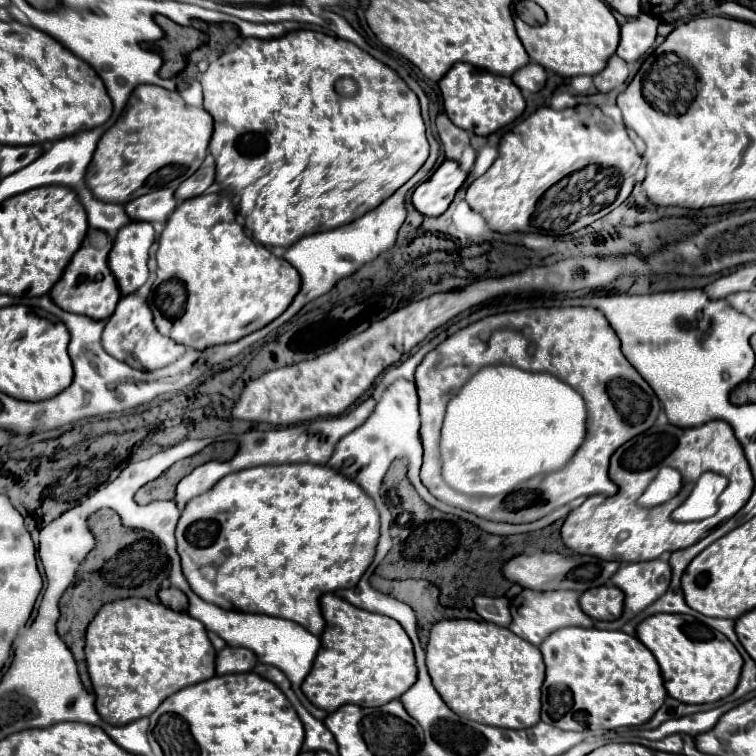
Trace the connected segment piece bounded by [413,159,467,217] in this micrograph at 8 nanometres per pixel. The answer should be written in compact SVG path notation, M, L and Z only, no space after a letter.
M445 159L443 165L413 193L413 205L429 217L441 215L453 201L457 189L467 179L467 173L461 171L459 163Z

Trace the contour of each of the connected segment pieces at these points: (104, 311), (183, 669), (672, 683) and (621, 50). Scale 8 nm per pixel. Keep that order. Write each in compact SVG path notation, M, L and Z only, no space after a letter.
M89 229L79 251L73 255L71 263L67 265L67 269L63 271L61 279L53 285L53 289L49 291L51 299L69 313L79 313L79 315L87 315L91 319L107 319L119 299L121 299L121 291L115 283L115 275L111 275L111 269L107 265L107 255L113 247L113 239L99 229Z
M139 597L105 603L97 611L87 627L85 657L97 711L111 725L149 717L175 691L215 675L215 649L203 623Z
M657 613L637 625L637 639L655 655L667 693L681 703L713 703L731 695L739 683L743 659L719 631L705 627L691 615Z
M645 13L621 25L621 43L617 47L617 55L627 63L637 61L653 45L657 25L659 21Z

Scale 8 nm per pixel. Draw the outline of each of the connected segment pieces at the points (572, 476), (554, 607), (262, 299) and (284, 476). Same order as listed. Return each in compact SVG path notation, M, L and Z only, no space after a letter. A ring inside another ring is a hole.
M549 307L549 309L561 309L561 311L547 311L547 309L523 309L523 311L511 311L511 313L499 313L485 317L477 323L471 323L469 327L457 331L455 335L447 337L435 351L427 353L427 359L417 367L415 385L419 395L419 413L421 413L421 441L423 441L423 467L421 467L421 481L429 489L431 495L435 495L439 501L459 507L463 511L475 513L481 519L487 521L505 521L505 523L531 523L537 521L557 507L569 503L571 499L577 499L581 495L615 495L617 485L609 479L607 467L609 457L617 447L621 447L625 441L633 439L635 435L641 435L647 431L659 413L659 399L653 393L653 389L647 385L647 381L633 369L633 365L625 359L621 353L621 343L617 333L611 329L607 319L601 311L591 307ZM487 365L513 365L523 371L531 373L551 373L557 379L563 379L569 387L575 387L579 395L583 395L587 403L587 443L575 451L575 459L563 467L563 471L553 471L551 475L539 475L535 479L523 481L517 491L511 491L507 495L495 495L495 497L471 497L461 495L459 491L447 487L441 477L441 455L439 455L439 437L441 437L441 423L445 417L445 407L449 399L483 367Z
M523 589L513 601L511 601L511 625L509 631L513 631L515 635L519 635L521 639L533 643L533 645L541 645L541 641L561 629L561 627L569 627L569 625L577 625L577 627L593 627L593 619L589 615L585 615L579 607L579 595L575 591L531 591L531 589Z
M221 193L187 199L173 211L159 237L155 273L155 285L159 285L159 281L169 281L171 277L185 281L185 313L171 323L169 337L185 347L193 347L199 351L213 345L237 341L271 323L291 305L293 297L299 293L301 287L299 273L291 263L281 257L275 257L267 247L245 235L243 227L235 221L235 209L231 199Z
M263 465L229 473L211 491L191 499L181 513L175 537L183 575L203 601L223 609L291 619L319 637L325 627L319 597L357 585L375 555L379 513L375 501L355 481L327 465Z

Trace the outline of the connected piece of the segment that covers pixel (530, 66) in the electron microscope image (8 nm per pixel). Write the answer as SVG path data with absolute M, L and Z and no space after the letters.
M527 63L527 67L521 67L519 71L515 71L515 75L511 79L521 91L535 93L535 91L545 87L547 71L541 65L537 65L537 63Z

